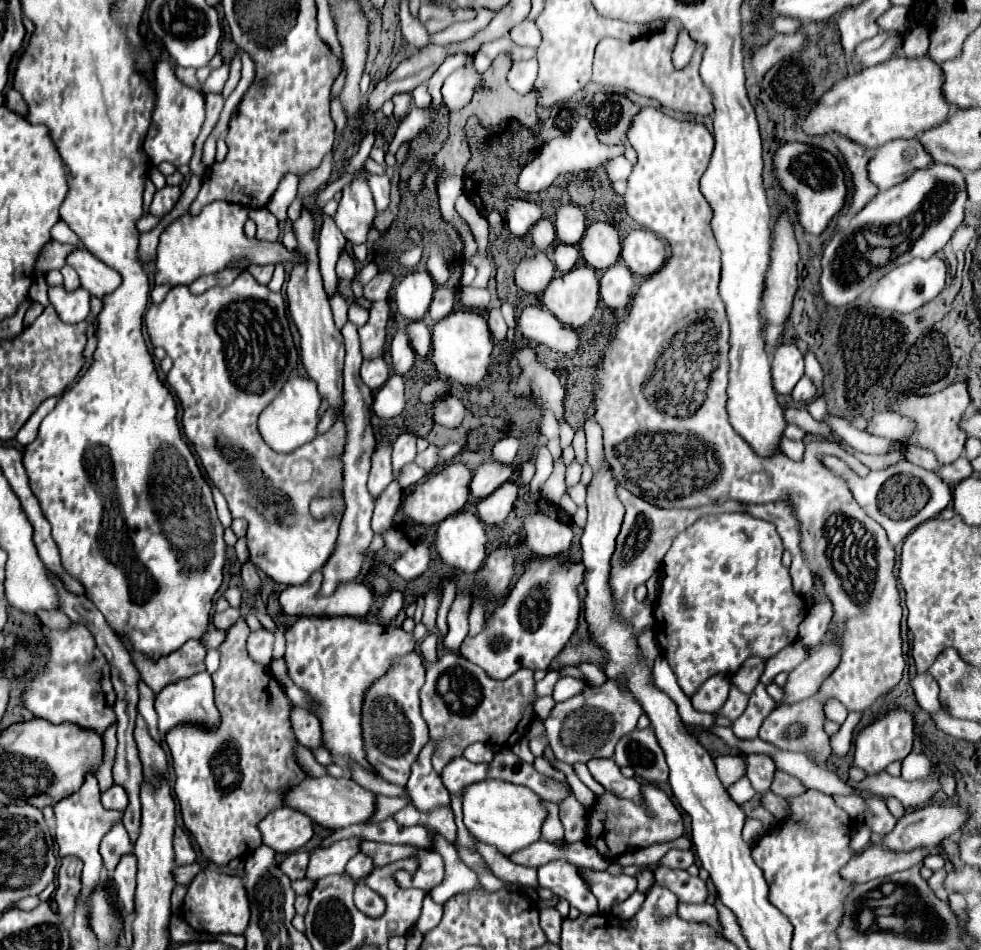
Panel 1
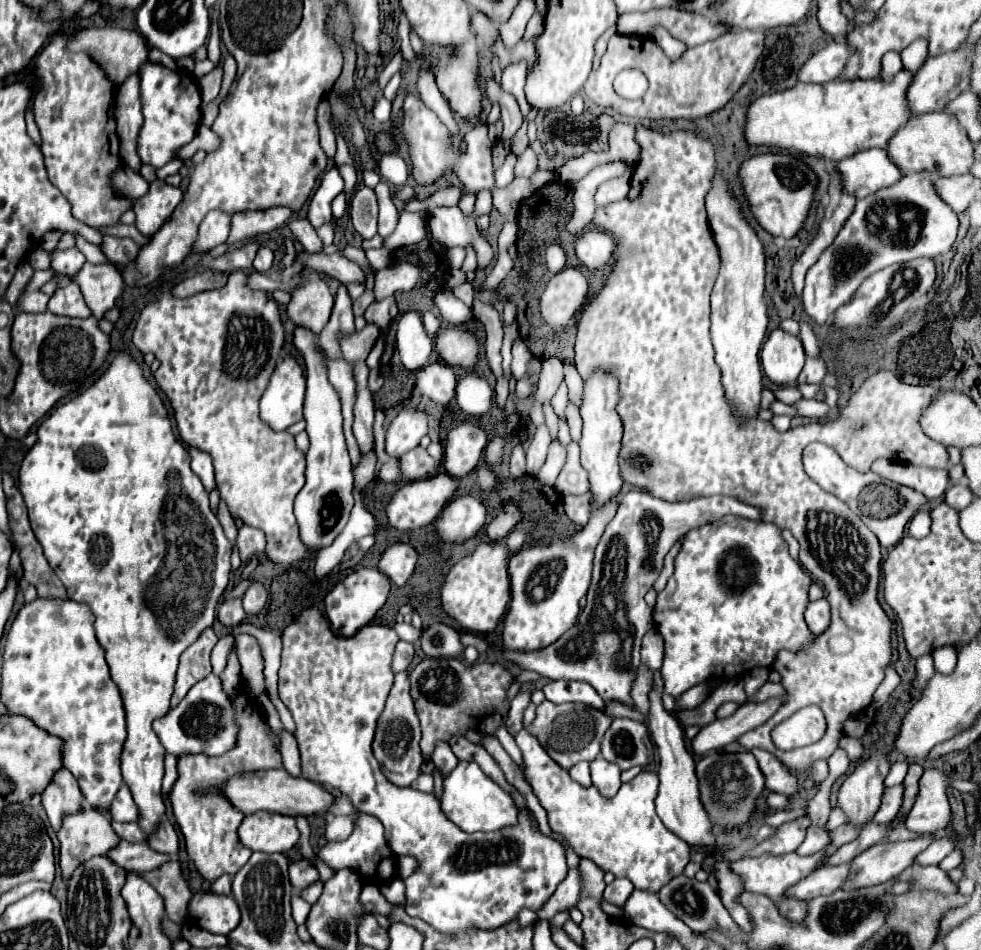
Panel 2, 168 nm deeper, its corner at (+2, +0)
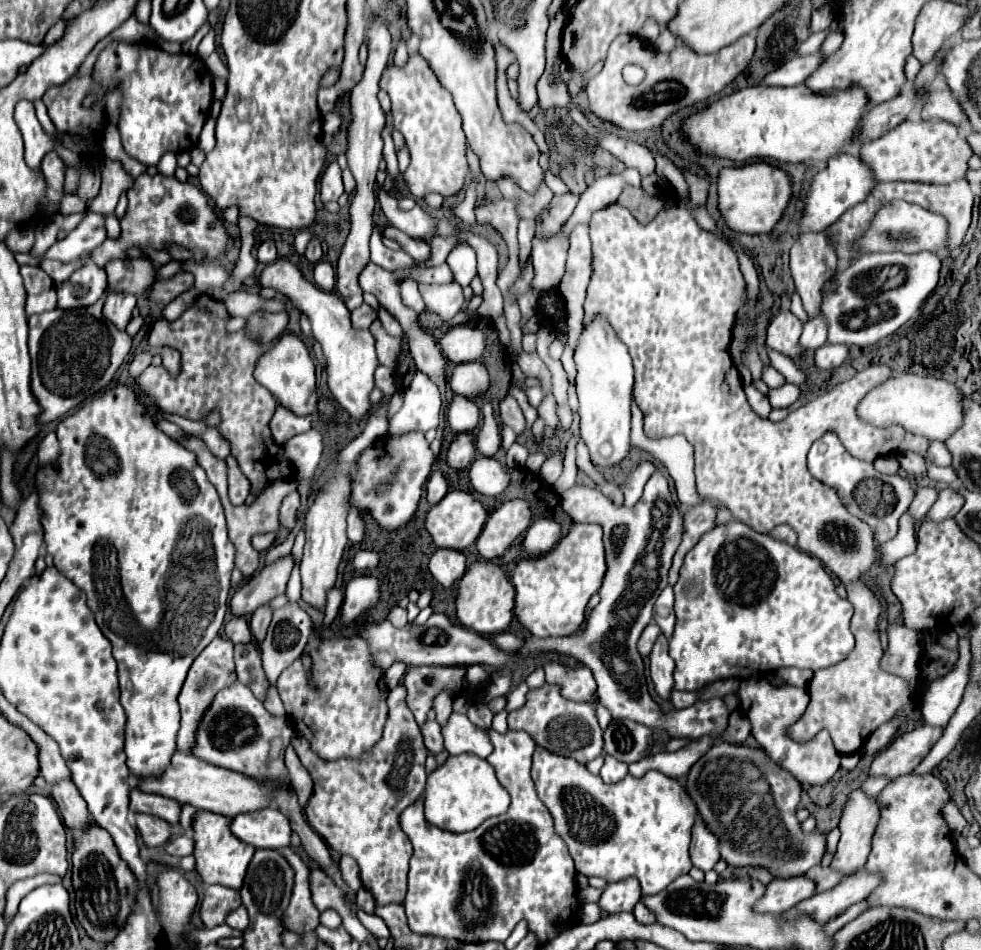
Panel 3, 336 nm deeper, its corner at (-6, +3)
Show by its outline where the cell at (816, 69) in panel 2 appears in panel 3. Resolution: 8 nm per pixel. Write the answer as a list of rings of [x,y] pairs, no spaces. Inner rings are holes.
[[[822,53],[794,57],[790,61],[786,61],[782,67],[778,67],[776,71],[772,71],[770,75],[766,75],[764,85],[788,87],[788,85],[806,83],[806,77],[810,77],[810,73],[814,73],[814,69],[818,69],[818,65],[822,65],[824,61],[826,61],[826,57]]]

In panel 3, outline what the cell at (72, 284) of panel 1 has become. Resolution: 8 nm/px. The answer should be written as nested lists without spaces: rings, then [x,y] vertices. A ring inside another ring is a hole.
[[[88,211],[88,215],[82,219],[82,223],[68,233],[66,239],[56,241],[46,253],[44,259],[58,259],[58,261],[76,261],[82,255],[90,253],[98,245],[102,245],[106,239],[104,229],[104,215]]]

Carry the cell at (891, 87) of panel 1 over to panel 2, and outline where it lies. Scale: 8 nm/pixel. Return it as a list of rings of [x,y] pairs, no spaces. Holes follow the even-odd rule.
[[[898,72],[890,82],[884,82],[884,80],[846,80],[846,82],[826,82],[826,84],[796,84],[784,92],[774,92],[774,94],[764,94],[760,98],[756,98],[748,112],[746,112],[746,128],[744,128],[744,138],[750,146],[776,146],[780,150],[794,150],[794,152],[800,152],[800,154],[806,154],[806,156],[820,156],[820,158],[830,158],[834,162],[842,160],[842,158],[848,158],[848,156],[854,156],[856,152],[862,152],[862,150],[870,150],[870,148],[884,148],[886,146],[886,140],[890,140],[890,136],[894,136],[894,132],[906,124],[906,118],[912,116],[910,110],[906,110],[906,88],[912,80],[912,72]]]

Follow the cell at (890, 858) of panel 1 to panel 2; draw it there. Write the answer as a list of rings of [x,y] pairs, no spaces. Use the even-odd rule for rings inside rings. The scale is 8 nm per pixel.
[[[840,864],[834,868],[824,868],[824,866],[816,868],[810,876],[806,876],[800,882],[796,882],[794,886],[790,886],[784,896],[796,898],[796,900],[826,896],[826,894],[838,890],[838,884],[842,884],[842,880],[846,880],[848,870],[850,870],[850,864]]]

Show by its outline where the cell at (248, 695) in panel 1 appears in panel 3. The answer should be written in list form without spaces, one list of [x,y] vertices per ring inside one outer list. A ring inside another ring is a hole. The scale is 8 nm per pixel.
[[[196,811],[194,821],[192,821],[192,831],[194,831],[194,857],[198,865],[198,873],[206,885],[228,885],[234,889],[242,887],[248,863],[254,855],[252,845],[246,845],[238,841],[230,833],[230,819],[232,817],[222,817],[216,813],[206,813],[206,811]]]

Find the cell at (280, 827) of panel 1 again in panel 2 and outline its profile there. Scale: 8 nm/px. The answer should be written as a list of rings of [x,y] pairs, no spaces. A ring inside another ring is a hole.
[[[254,812],[238,828],[242,846],[252,852],[288,852],[300,838],[296,820],[276,812]]]

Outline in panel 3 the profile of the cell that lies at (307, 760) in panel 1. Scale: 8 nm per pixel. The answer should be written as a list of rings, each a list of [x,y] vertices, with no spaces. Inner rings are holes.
[[[254,643],[236,645],[234,647],[234,659],[236,659],[238,681],[248,685],[256,699],[266,701],[270,683],[266,681],[266,675],[262,673],[262,661],[260,661],[262,653],[260,653],[258,645],[254,645]]]

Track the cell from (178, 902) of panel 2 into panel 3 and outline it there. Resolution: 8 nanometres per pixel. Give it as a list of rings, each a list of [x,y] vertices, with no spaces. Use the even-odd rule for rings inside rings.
[[[62,781],[62,783],[54,785],[52,799],[58,803],[60,815],[70,829],[82,833],[92,825],[90,811],[86,809],[86,801],[82,801],[82,795],[78,793],[78,789],[72,781]]]

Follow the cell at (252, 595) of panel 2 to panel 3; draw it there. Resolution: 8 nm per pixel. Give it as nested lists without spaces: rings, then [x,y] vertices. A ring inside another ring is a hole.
[[[262,605],[262,607],[258,607],[252,613],[252,617],[250,617],[250,629],[252,629],[252,635],[254,635],[256,641],[264,639],[270,621],[272,621],[272,609],[270,609],[270,605]]]

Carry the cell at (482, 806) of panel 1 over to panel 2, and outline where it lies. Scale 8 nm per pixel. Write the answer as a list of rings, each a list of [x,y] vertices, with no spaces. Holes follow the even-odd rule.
[[[458,762],[458,766],[450,774],[446,774],[438,800],[444,816],[464,832],[490,832],[516,824],[518,810],[512,796],[502,790],[490,776],[486,776],[478,768],[478,764],[472,762]]]

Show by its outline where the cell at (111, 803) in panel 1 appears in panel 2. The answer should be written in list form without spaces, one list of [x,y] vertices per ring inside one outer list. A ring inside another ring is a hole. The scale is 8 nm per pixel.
[[[122,786],[118,790],[118,796],[114,798],[114,804],[110,806],[110,816],[116,822],[136,822],[138,820],[138,806],[132,800],[130,788]]]

